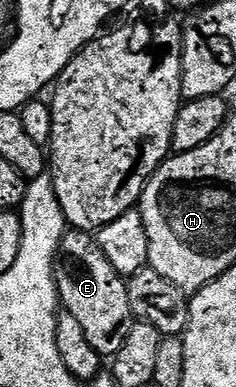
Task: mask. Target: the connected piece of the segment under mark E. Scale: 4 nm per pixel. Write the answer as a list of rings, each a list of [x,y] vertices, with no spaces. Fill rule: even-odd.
[[[65,231],[64,240],[56,252],[52,277],[56,279],[56,292],[60,296],[63,311],[74,314],[90,346],[98,350],[100,357],[111,358],[118,350],[122,350],[122,342],[126,342],[134,323],[128,286],[125,277],[116,272],[114,266],[110,266],[106,254],[102,254],[89,233]]]

